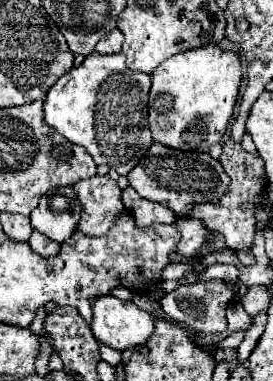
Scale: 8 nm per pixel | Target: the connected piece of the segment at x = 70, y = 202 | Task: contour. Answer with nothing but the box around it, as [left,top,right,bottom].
[31,187,81,243]

